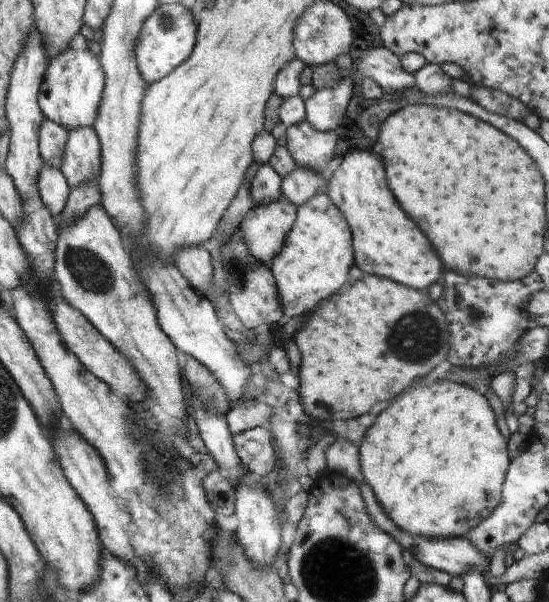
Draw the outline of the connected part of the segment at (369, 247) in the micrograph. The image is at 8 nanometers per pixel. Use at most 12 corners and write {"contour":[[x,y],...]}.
{"contour":[[377,149],[346,152],[327,195],[355,265],[416,291],[444,262],[400,210]]}

